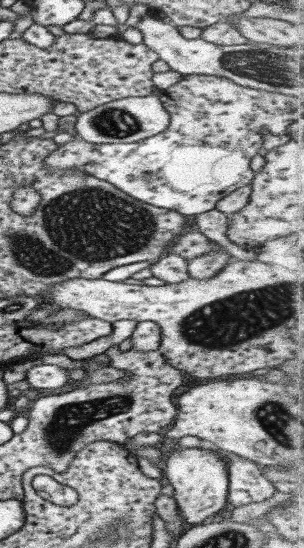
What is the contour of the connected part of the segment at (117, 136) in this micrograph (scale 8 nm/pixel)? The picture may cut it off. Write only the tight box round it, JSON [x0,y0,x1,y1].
[74,96,169,144]

